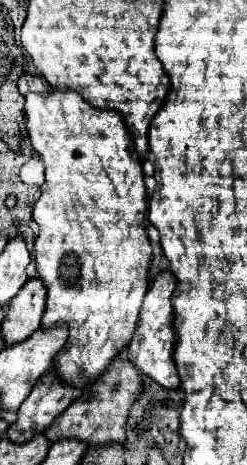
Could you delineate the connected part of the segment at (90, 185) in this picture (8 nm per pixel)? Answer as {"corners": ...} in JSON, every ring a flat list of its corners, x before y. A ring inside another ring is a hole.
{"corners":[[29,93,25,97,25,117,31,145,45,165,45,183,41,185,41,197,33,211,33,219,41,229,35,241,37,277,47,289,41,329,49,331,59,323,67,323,69,339,55,355,53,369,63,383,83,389,93,379,101,377,123,347,129,345,139,325,141,305,149,289,149,261,153,253,143,229,147,191,141,159,135,153,135,145,119,113,95,109,79,93]]}

